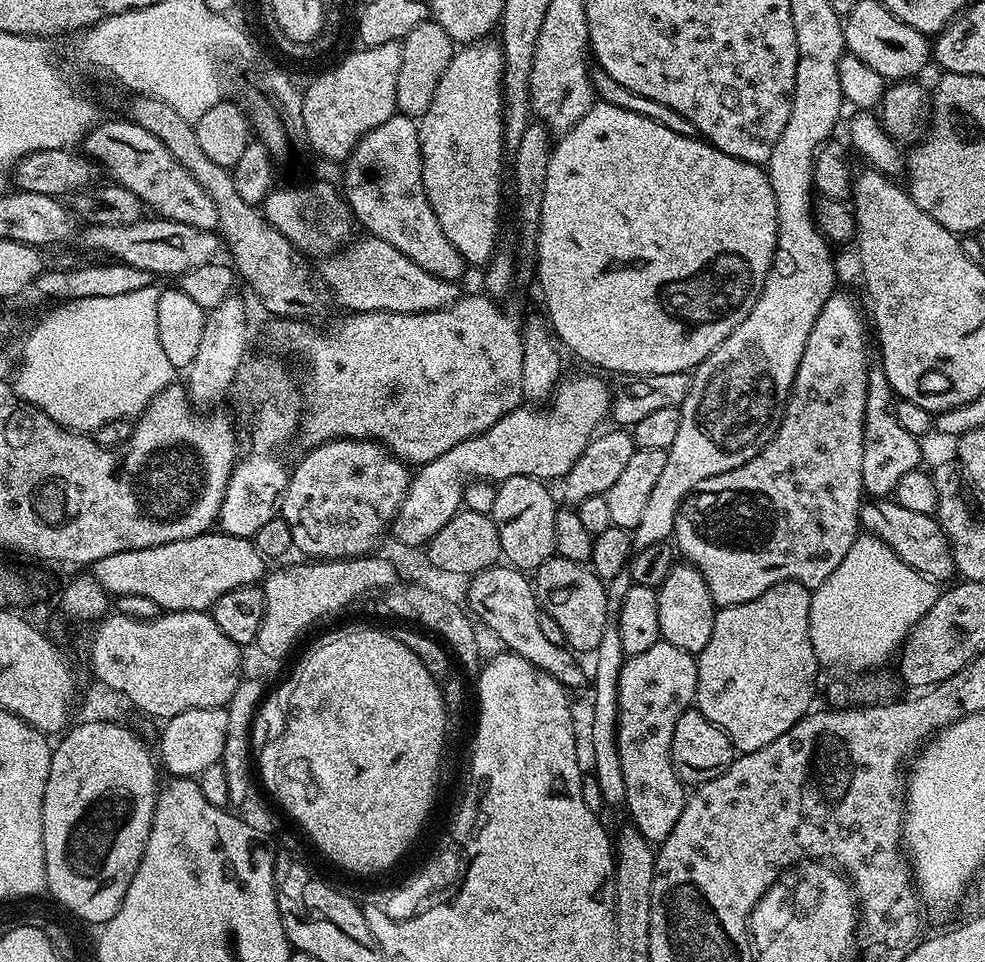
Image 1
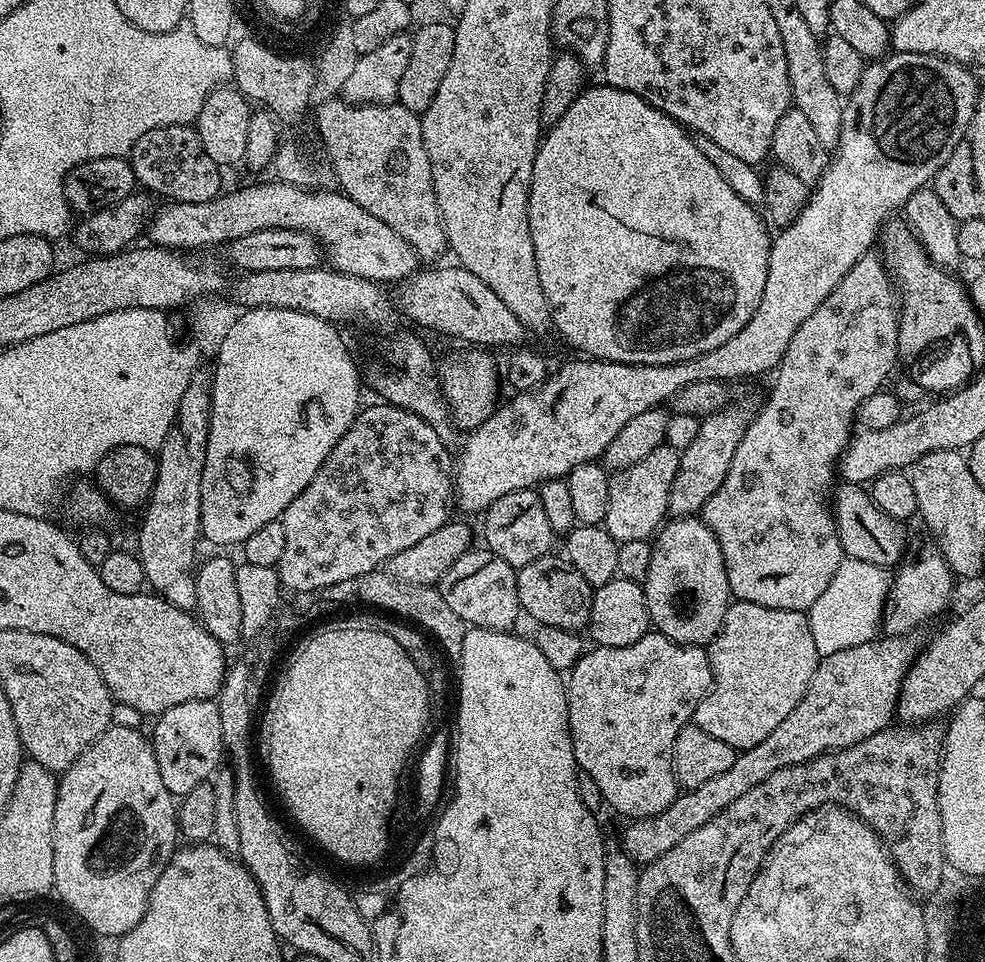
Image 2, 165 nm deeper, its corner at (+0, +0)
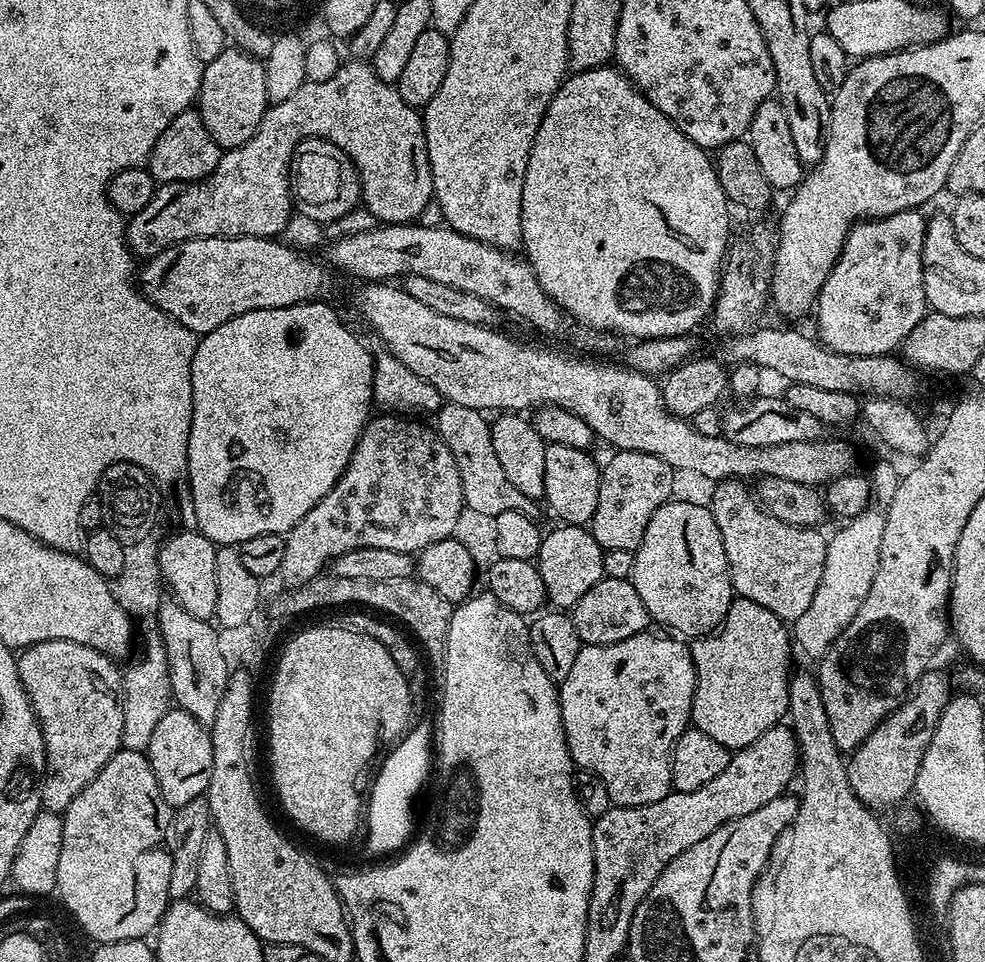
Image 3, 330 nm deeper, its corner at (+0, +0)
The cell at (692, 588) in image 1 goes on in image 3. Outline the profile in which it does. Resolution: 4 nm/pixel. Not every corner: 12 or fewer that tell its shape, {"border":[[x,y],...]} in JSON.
{"border":[[705,505],[650,518],[630,579],[655,623],[715,633],[734,599]]}

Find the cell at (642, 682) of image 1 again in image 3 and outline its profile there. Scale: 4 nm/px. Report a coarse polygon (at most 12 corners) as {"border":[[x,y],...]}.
{"border":[[683,639],[584,644],[559,681],[573,765],[617,808],[673,791]]}

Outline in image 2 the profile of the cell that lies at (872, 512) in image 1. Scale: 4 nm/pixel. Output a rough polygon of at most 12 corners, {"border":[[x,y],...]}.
{"border":[[837,483],[832,517],[847,559],[901,563],[907,527],[867,487]]}

